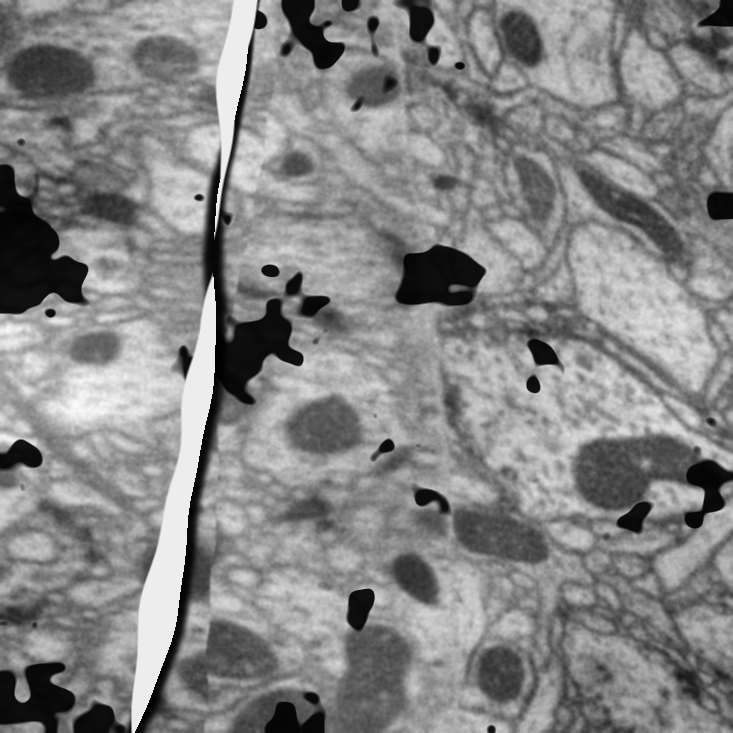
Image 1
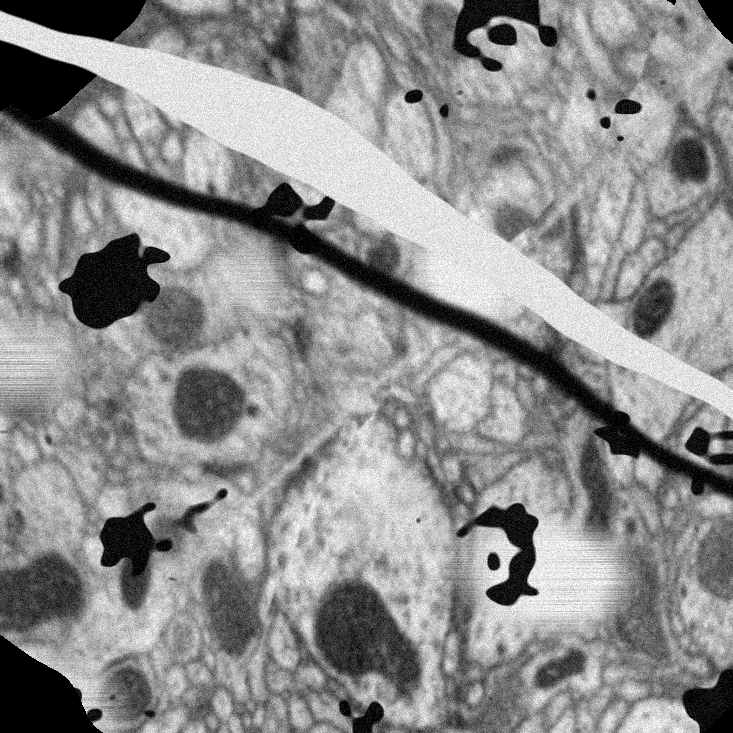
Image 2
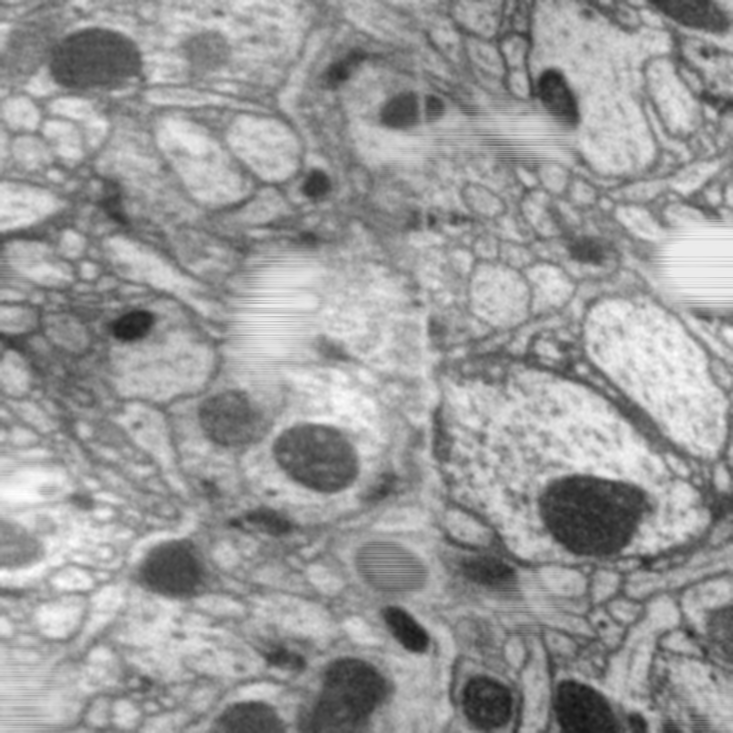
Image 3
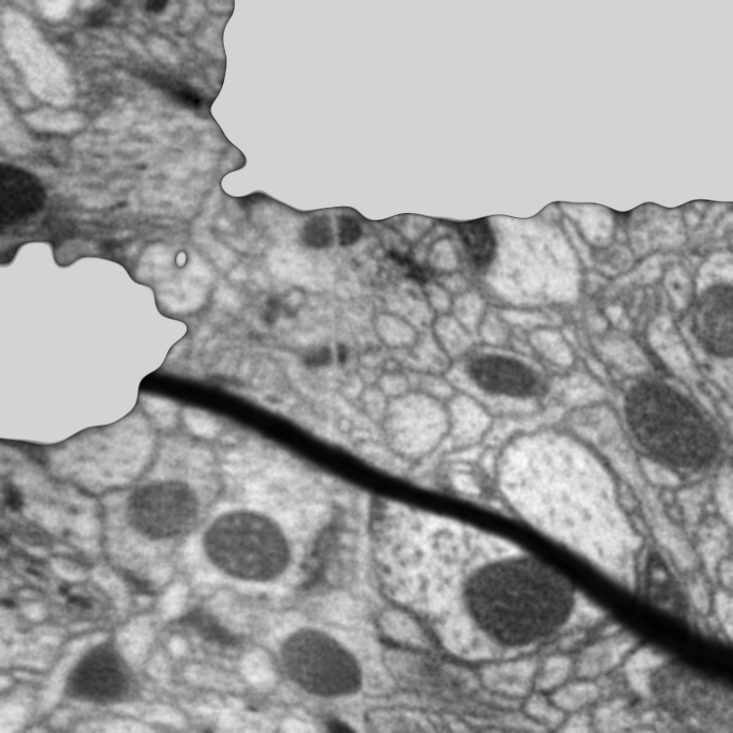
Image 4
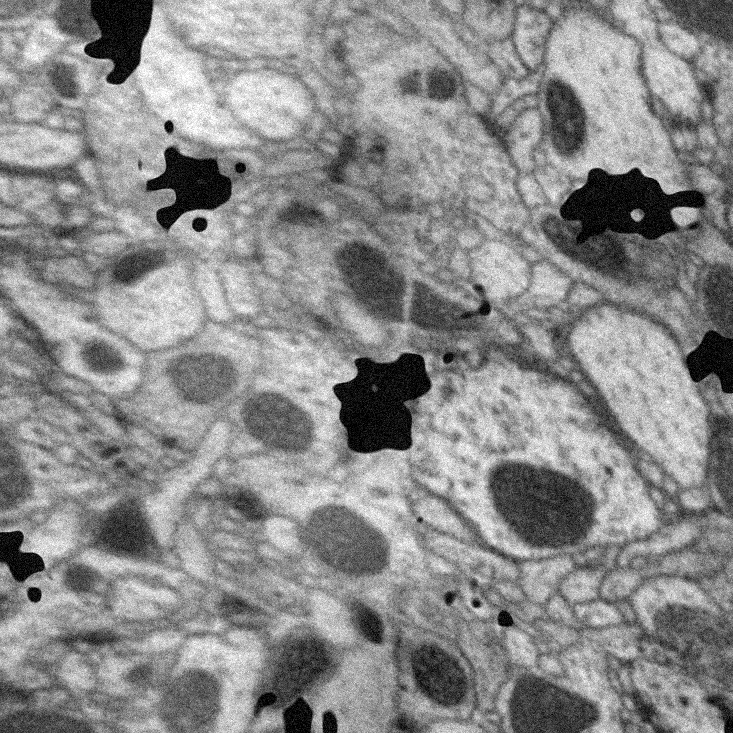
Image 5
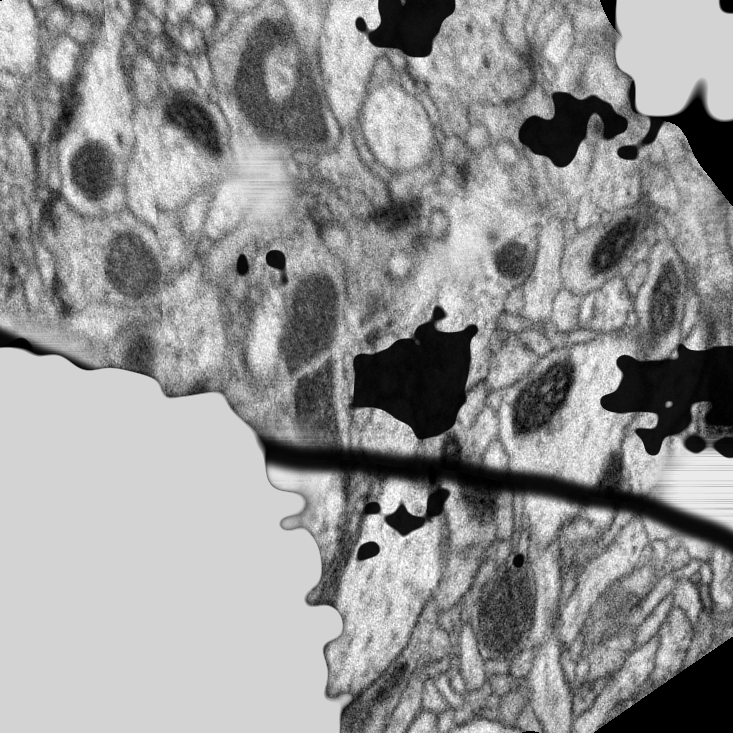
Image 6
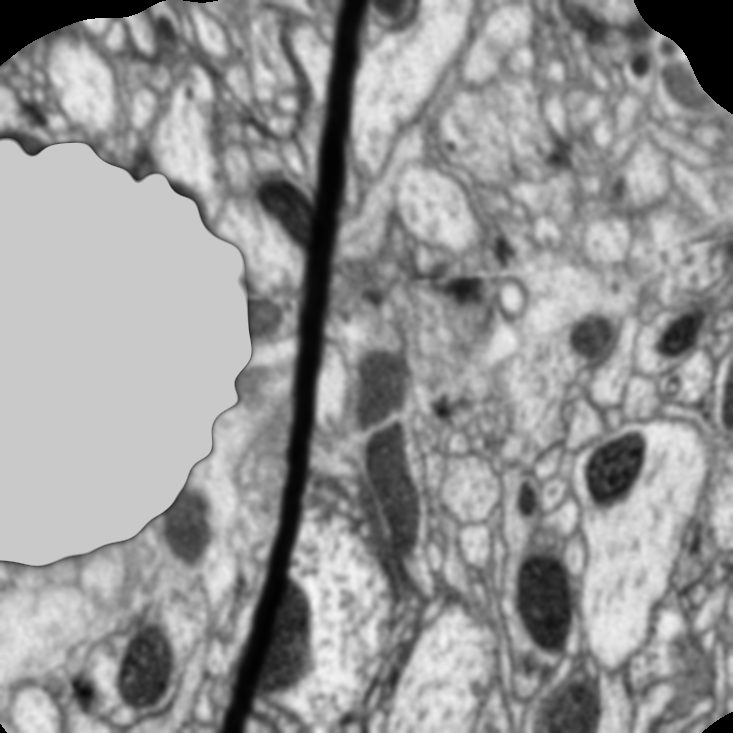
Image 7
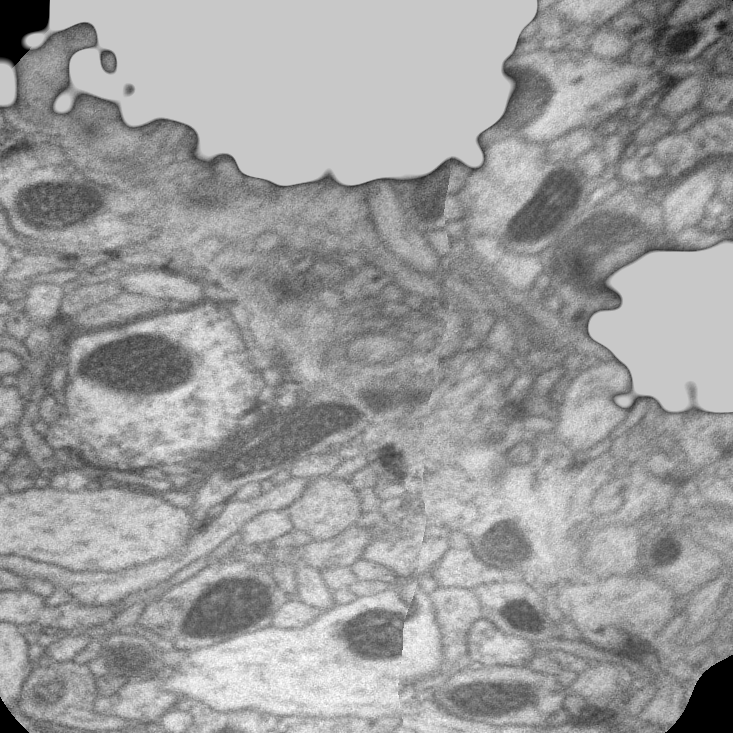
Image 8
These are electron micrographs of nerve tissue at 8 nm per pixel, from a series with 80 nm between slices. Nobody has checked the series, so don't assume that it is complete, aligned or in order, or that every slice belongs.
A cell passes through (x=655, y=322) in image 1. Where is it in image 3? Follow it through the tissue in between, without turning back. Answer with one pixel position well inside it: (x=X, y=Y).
(x=643, y=349)

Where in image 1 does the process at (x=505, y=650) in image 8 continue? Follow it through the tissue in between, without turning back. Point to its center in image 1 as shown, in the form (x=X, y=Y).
(x=482, y=34)

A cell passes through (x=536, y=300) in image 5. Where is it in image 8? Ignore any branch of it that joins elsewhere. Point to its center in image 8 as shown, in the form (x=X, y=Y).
(x=274, y=526)

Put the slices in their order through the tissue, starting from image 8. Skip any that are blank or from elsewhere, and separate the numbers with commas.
8, 7, 6, 5, 4, 3, 2, 1

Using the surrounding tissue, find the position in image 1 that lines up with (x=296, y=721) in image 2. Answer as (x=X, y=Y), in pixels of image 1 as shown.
(x=643, y=574)

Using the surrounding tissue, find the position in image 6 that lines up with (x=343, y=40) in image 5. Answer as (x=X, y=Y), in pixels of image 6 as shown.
(x=487, y=152)

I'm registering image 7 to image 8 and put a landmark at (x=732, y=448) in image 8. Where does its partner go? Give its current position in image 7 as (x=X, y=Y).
(x=531, y=97)

